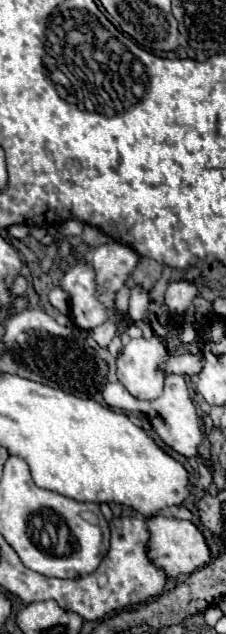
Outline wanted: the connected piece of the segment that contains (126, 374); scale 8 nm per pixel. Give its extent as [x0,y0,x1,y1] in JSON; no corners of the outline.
[116,338,166,400]

